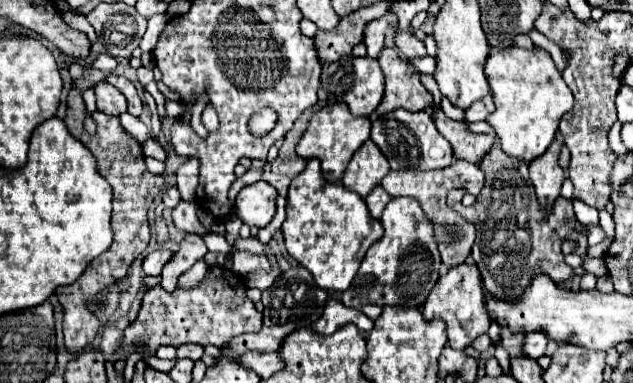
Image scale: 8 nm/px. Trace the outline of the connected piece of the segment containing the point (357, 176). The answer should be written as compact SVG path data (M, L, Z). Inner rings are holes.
M365 141L365 145L353 155L353 161L349 163L349 169L345 169L341 183L349 191L367 197L371 189L377 187L387 173L389 163L385 161L385 155L381 155L373 141Z

